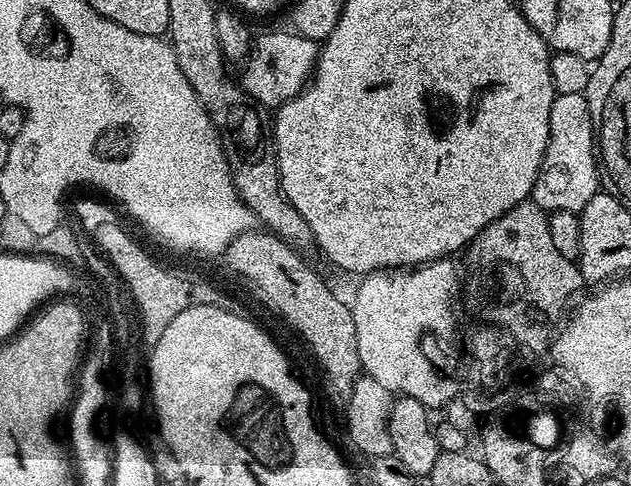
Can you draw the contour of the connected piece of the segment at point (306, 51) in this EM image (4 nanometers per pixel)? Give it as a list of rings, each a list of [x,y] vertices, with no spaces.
[[[292,31],[258,36],[243,62],[245,70],[239,76],[239,84],[245,90],[246,98],[258,106],[266,105],[270,111],[280,109],[285,102],[298,97],[301,90],[310,84],[313,70],[317,68],[318,52],[318,42]]]

